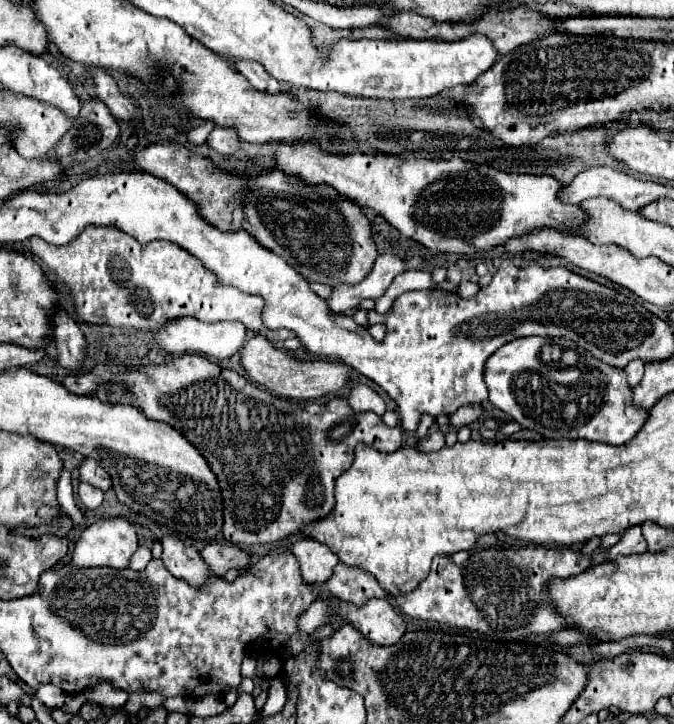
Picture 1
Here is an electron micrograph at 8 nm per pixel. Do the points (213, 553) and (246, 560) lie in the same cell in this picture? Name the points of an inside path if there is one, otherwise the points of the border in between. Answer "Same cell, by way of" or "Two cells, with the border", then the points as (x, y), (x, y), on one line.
Same cell, by way of (225, 563)

